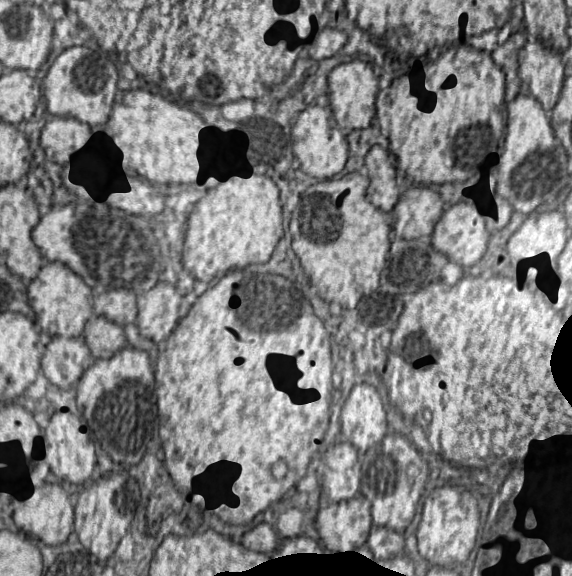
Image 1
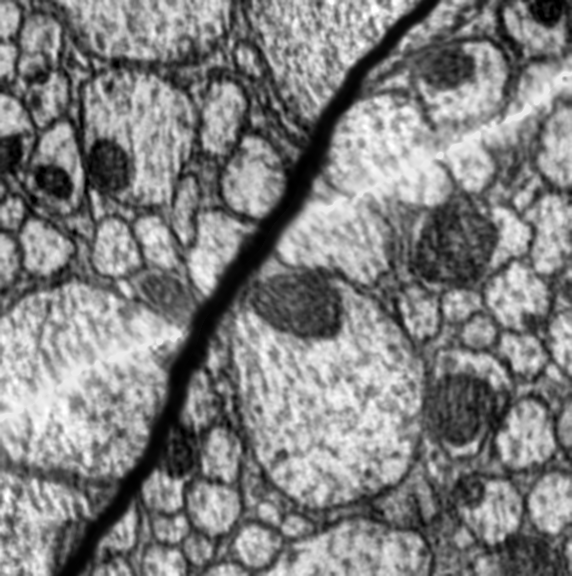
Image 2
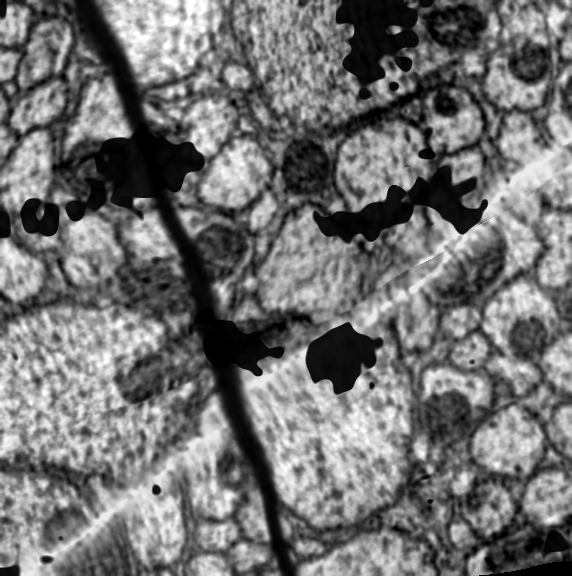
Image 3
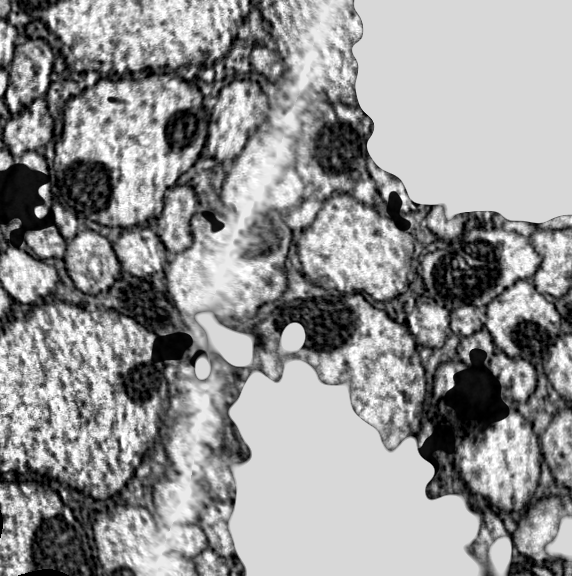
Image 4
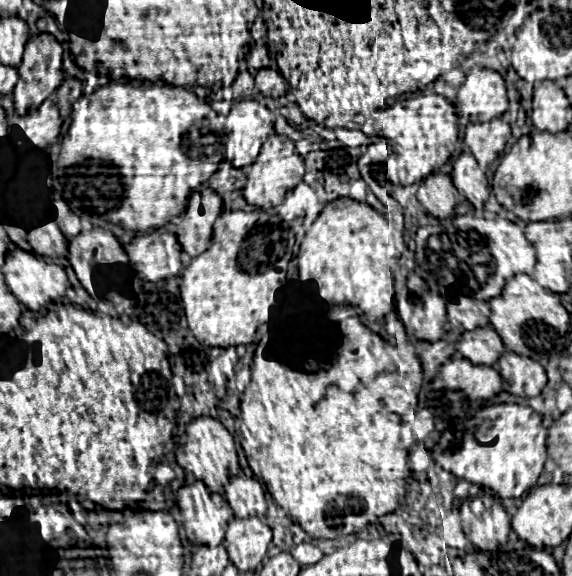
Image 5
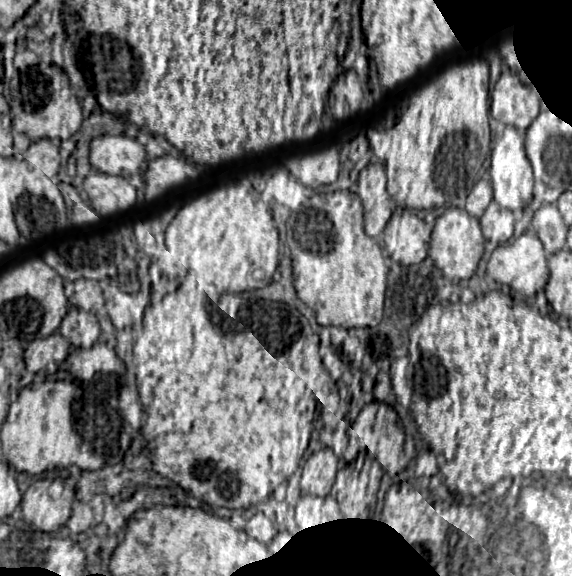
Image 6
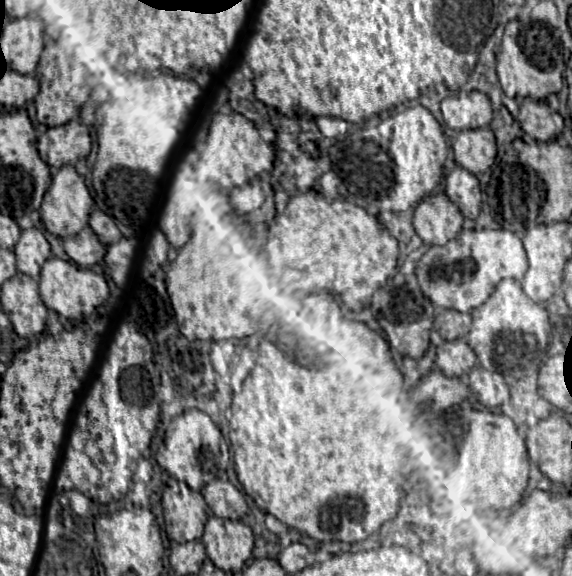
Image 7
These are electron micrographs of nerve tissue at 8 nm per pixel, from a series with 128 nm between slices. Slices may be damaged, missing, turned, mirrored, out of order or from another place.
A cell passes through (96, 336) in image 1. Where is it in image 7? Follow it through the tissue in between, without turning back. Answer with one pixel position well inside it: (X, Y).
(455, 359)

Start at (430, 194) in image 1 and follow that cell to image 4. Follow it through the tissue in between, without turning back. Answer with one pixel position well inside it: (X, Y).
(141, 254)

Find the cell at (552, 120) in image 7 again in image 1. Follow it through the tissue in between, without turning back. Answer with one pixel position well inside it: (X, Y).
(13, 99)

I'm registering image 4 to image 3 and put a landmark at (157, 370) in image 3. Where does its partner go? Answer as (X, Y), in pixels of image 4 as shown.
(152, 370)

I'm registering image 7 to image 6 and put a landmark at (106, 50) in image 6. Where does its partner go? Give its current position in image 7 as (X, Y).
(465, 0)

